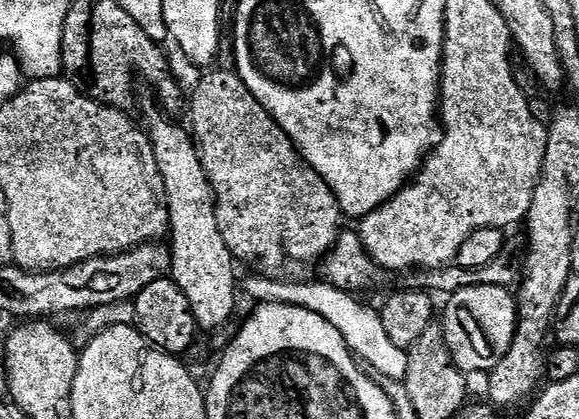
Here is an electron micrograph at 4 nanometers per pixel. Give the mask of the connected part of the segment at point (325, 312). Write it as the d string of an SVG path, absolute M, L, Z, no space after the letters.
M255 275L242 283L242 291L256 303L266 304L290 304L298 308L309 309L316 313L324 321L333 325L338 333L342 334L342 339L346 341L348 350L353 356L370 365L370 369L378 374L386 375L392 380L401 381L406 375L406 368L409 365L407 351L400 350L386 334L386 329L382 326L379 312L364 307L357 296L349 291L340 290L330 286L326 281L320 283L302 283L300 285L288 285L282 283L280 279L273 279L266 275Z

